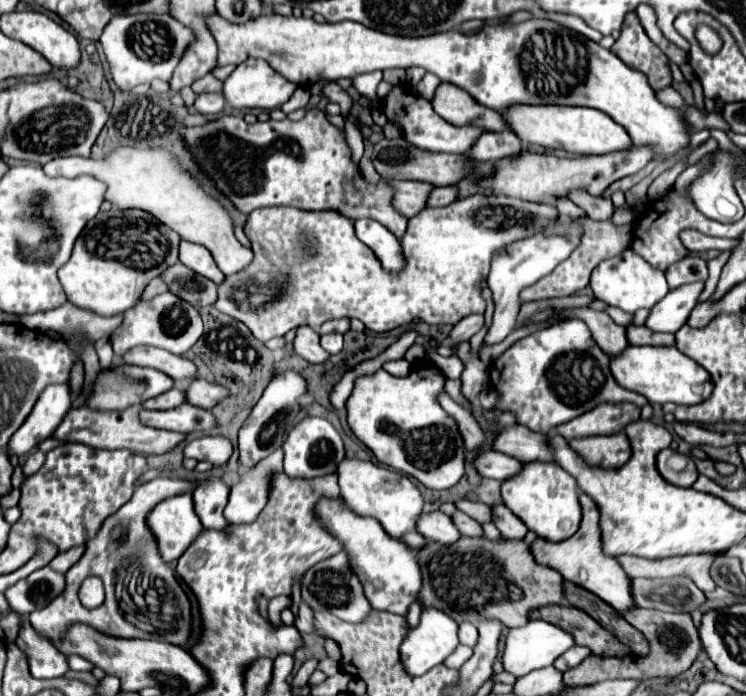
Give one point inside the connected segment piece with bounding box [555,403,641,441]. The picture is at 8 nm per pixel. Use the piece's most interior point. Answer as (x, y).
(608, 418)

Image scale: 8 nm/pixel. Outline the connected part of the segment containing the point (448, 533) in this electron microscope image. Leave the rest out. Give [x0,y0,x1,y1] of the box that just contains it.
[417,511,461,543]

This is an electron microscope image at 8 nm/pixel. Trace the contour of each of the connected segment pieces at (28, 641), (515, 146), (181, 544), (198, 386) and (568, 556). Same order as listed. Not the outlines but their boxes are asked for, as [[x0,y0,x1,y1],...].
[[17,619,67,679],[469,129,523,161],[147,493,203,563],[185,379,227,409],[531,493,633,611]]

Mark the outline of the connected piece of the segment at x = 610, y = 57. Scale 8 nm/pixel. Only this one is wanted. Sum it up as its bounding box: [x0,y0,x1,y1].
[205,13,689,159]

